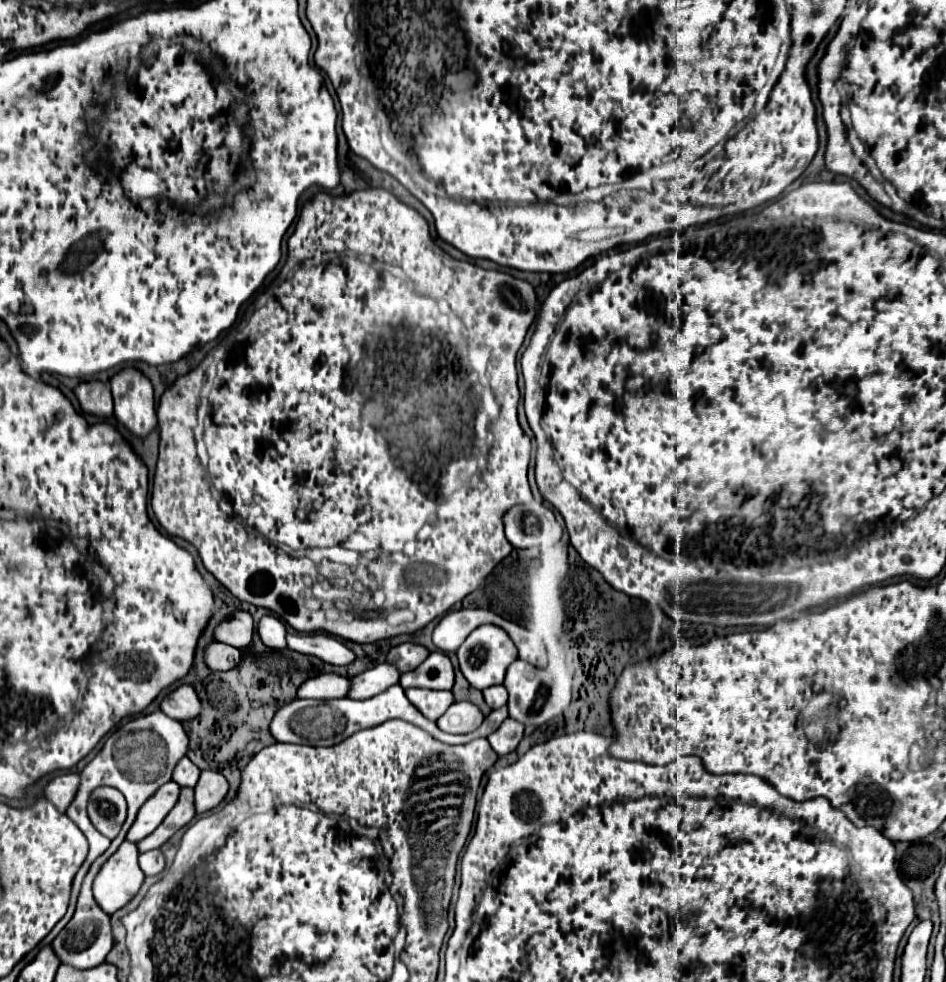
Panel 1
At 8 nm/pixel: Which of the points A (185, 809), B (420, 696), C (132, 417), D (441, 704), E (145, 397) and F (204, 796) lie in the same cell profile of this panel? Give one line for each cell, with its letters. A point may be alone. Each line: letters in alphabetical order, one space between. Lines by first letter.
A
B D
C E
F

